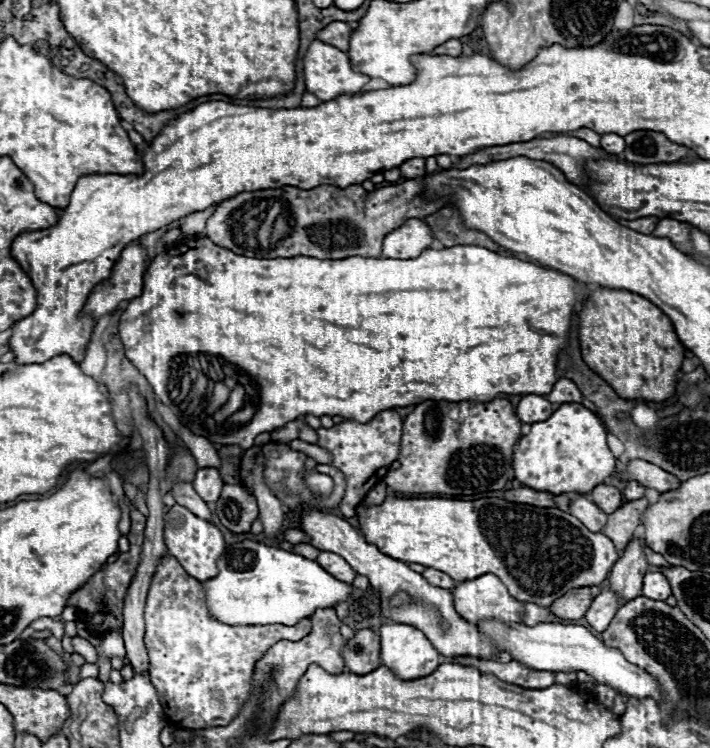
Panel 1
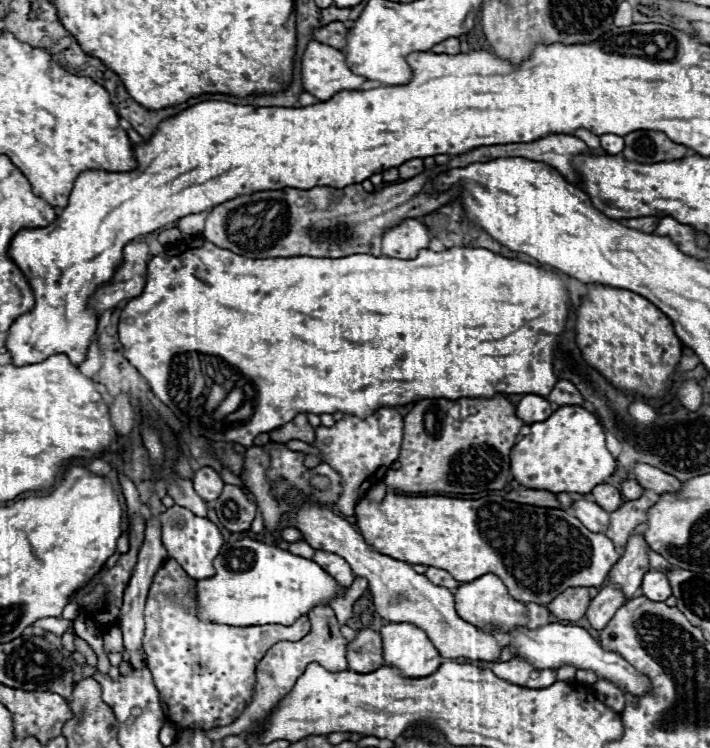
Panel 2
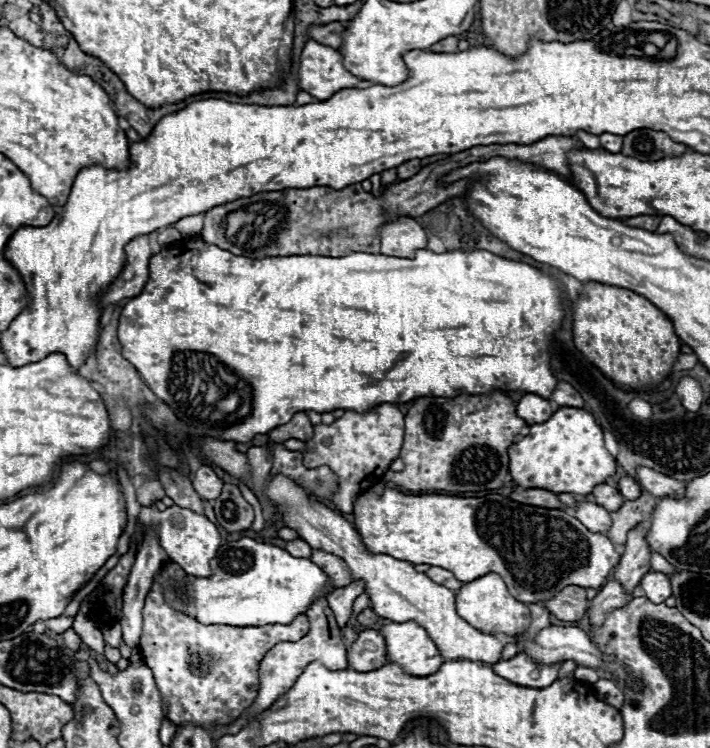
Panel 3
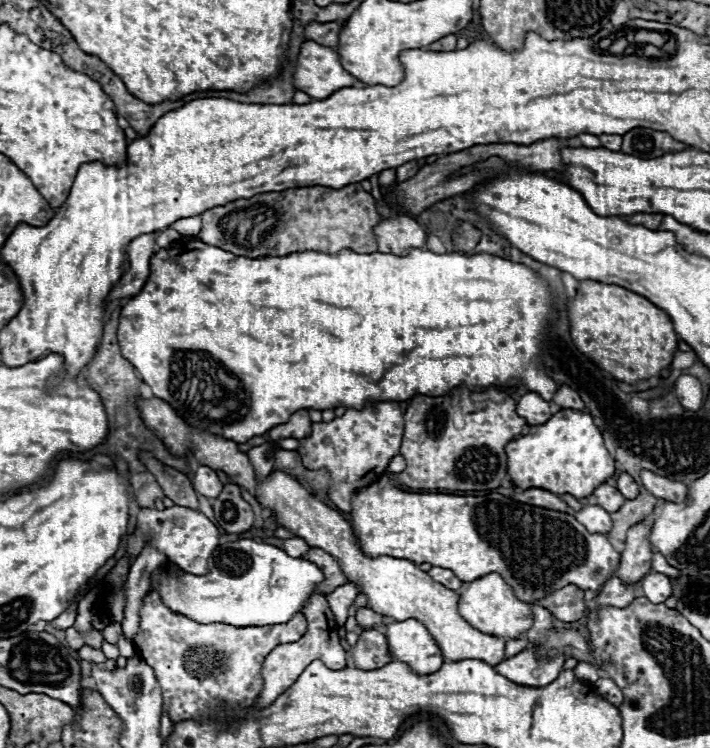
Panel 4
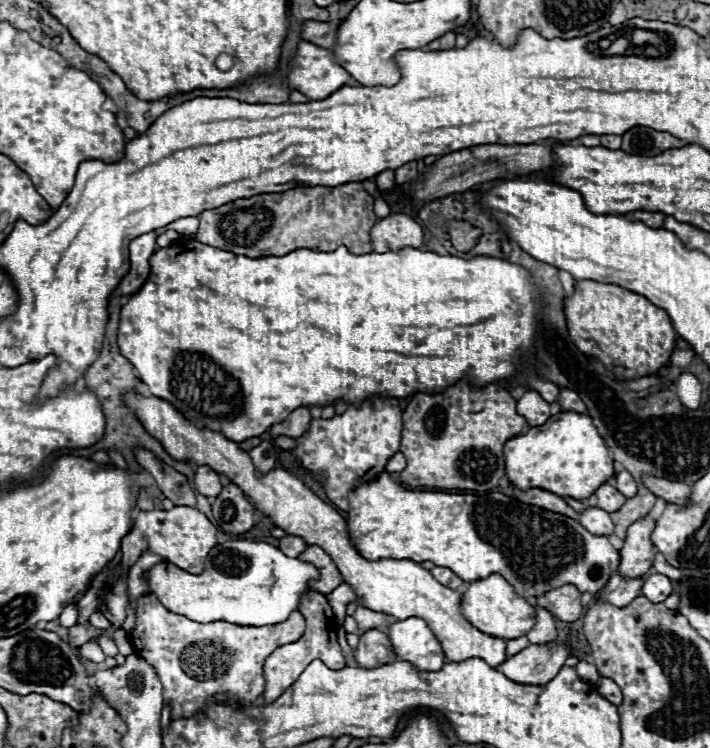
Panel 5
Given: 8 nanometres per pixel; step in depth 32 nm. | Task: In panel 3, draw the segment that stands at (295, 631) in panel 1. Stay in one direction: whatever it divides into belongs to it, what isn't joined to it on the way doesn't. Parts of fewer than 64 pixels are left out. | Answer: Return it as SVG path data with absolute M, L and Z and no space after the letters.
M166 562L154 580L154 588L146 596L146 604L142 610L144 622L142 622L142 636L140 636L140 648L144 662L152 668L156 684L160 688L166 716L174 724L194 722L198 726L214 726L214 724L230 724L234 722L256 698L258 694L258 668L262 658L268 650L272 650L278 642L296 642L308 632L308 618L300 614L290 624L274 624L274 626L228 626L228 624L200 624L194 618L190 618L184 612L178 612L170 608L164 602L162 590L170 582L182 584L186 578L186 572L176 562Z

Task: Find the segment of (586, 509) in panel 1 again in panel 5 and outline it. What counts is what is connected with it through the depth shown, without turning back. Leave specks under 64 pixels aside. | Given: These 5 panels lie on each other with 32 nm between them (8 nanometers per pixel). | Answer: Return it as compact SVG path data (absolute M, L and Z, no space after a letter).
M588 508L580 514L580 524L594 536L612 536L614 524L610 520L610 514L600 508Z

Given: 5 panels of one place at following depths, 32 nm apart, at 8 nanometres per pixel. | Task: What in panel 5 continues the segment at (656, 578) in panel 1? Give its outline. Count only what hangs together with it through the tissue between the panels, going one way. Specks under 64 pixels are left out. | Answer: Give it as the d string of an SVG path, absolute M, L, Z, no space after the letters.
M650 574L646 580L644 580L644 586L642 586L642 594L658 604L658 602L664 602L670 594L672 594L672 580L666 578L664 574Z

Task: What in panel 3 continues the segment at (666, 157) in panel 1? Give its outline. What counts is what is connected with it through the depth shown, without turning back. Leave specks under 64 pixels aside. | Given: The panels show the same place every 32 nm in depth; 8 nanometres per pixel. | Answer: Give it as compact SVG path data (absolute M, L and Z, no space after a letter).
M638 128L638 130L628 132L622 144L624 156L632 156L644 162L666 158L666 156L678 156L686 150L688 148L684 144L674 142L666 132L648 130L648 128Z

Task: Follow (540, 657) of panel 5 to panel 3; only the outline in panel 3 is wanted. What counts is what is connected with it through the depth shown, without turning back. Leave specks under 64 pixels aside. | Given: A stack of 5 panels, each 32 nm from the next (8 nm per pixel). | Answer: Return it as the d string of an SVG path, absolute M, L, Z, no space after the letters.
M516 654L510 660L502 660L492 666L494 672L518 686L528 686L528 688L544 688L550 686L558 678L560 662L558 666L534 666L526 654Z

